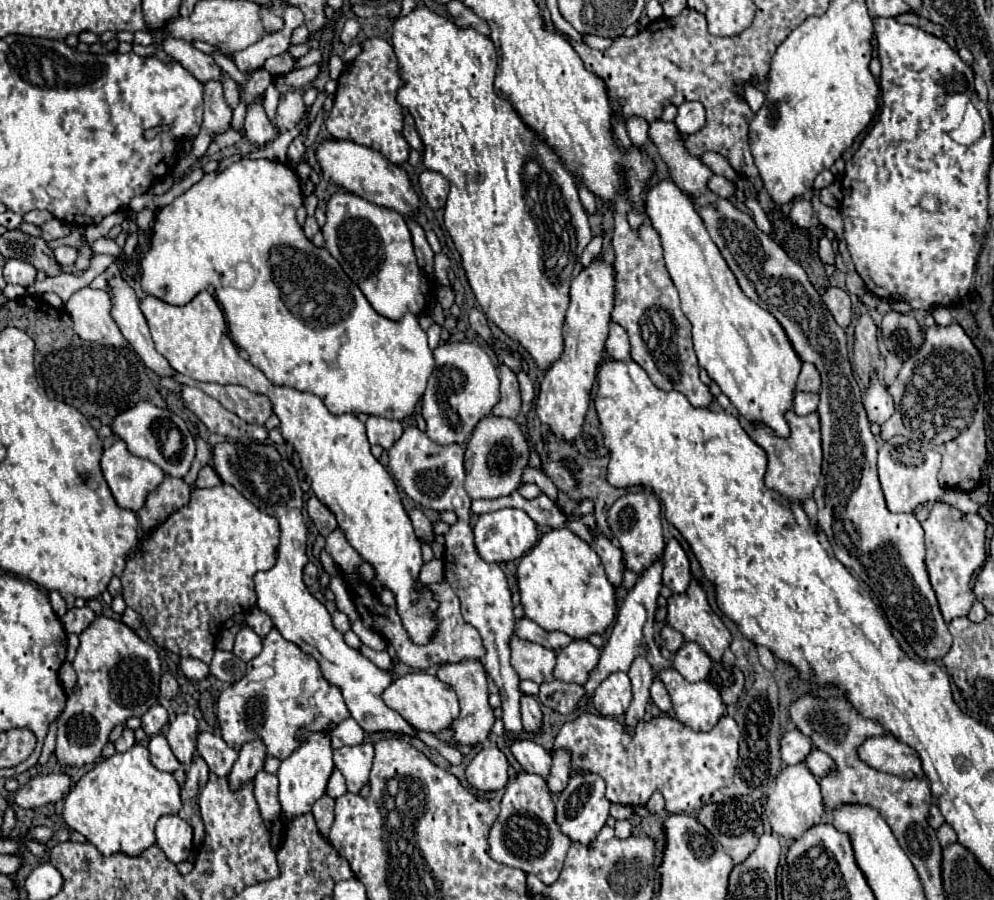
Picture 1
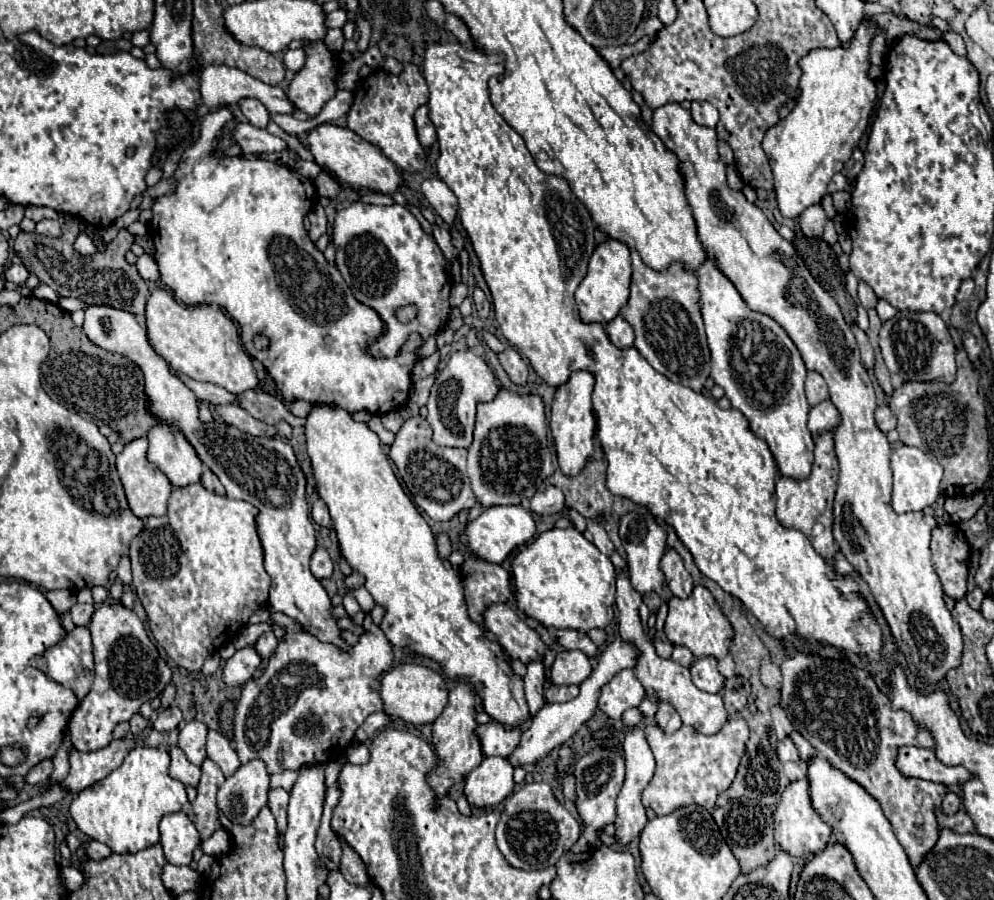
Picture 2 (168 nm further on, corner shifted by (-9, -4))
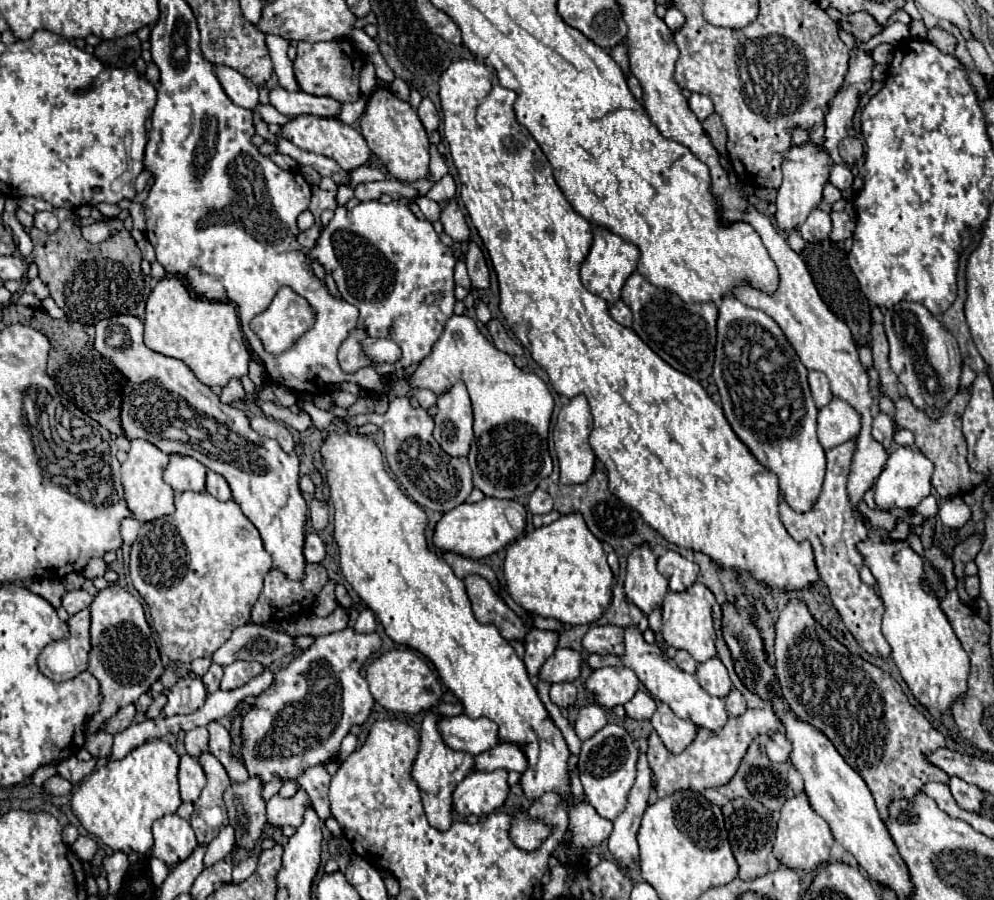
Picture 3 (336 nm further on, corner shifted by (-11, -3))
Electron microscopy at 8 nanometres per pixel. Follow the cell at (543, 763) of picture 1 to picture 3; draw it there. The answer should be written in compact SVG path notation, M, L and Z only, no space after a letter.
M443 717L439 721L439 731L449 747L457 751L467 751L471 755L485 753L499 743L499 727L485 717Z

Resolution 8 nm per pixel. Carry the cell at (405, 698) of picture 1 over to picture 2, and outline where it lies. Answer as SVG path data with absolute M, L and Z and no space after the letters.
M401 662L397 666L391 666L381 676L379 682L381 682L381 700L385 706L385 712L409 724L415 724L415 726L431 724L447 706L449 692L447 692L447 684L443 676L431 670L429 666L423 666L421 662Z

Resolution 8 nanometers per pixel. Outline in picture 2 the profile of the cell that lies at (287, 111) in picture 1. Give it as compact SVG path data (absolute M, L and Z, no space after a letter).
M309 42L303 50L305 66L291 80L287 96L297 110L317 116L321 108L337 94L337 54L323 42Z

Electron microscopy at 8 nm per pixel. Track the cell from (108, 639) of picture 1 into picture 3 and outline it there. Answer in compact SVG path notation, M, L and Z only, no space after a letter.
M111 583L99 591L91 603L91 655L89 671L99 681L101 703L99 711L93 713L85 723L85 735L101 731L101 727L125 705L135 703L143 693L151 689L163 675L163 663L157 645L151 637L151 629L145 621L143 605L137 597L125 591L119 583Z

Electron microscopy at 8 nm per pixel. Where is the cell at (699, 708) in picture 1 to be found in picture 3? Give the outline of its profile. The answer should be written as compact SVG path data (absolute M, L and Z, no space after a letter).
M625 627L623 641L625 641L623 655L605 655L605 657L589 655L587 663L593 669L599 669L599 667L627 667L627 669L633 669L637 673L639 681L647 687L647 691L651 693L653 699L659 699L661 703L667 703L677 717L687 719L687 721L695 723L697 727L705 727L709 731L719 731L727 723L729 717L727 717L727 711L725 711L725 701L705 693L701 689L701 685L697 683L695 675L689 675L683 669L677 669L675 661L669 659L661 647L647 643L643 639L643 633L637 627Z

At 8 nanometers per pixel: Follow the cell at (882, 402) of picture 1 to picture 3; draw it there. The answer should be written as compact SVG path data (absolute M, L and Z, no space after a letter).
M879 413L873 421L873 437L877 441L881 441L881 445L885 445L885 449L889 449L891 441L893 441L893 433L895 433L895 423L887 413Z

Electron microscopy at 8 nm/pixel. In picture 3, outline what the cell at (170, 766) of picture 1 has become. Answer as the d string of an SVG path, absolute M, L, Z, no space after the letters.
M181 755L181 763L179 763L179 787L181 787L181 797L183 801L191 801L195 803L199 793L203 791L207 779L203 773L201 763L191 757L191 755Z

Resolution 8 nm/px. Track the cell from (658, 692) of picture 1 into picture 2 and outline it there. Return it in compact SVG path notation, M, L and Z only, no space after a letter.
M659 702L659 710L655 714L655 722L667 734L673 734L675 730L681 728L681 718L679 718L677 710L669 702Z

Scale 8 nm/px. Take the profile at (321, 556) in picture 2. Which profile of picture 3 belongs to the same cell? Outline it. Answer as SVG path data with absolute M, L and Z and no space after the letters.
M307 533L303 553L305 553L305 559L307 559L309 563L323 563L323 559L325 559L325 555L327 555L327 551L325 551L325 543L321 541L319 535L315 535L315 533Z

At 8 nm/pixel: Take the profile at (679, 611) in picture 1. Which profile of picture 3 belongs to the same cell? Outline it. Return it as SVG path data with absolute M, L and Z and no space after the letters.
M695 583L693 587L685 589L683 593L673 593L669 591L665 601L663 601L663 639L667 645L675 649L685 649L691 653L691 657L697 663L703 663L711 657L717 655L715 649L715 629L713 629L713 617L711 617L711 607L715 603L715 597L709 587L703 583Z

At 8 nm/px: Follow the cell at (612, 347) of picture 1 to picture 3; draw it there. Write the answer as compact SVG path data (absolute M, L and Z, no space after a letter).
M621 299L609 309L609 313L611 313L611 317L613 317L619 325L631 327L631 309L629 309Z

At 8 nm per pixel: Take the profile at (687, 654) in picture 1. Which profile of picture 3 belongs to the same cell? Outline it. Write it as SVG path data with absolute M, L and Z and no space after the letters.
M713 657L705 663L699 663L697 665L697 673L695 673L699 685L709 693L709 695L715 695L715 697L725 697L729 691L731 691L731 679L729 679L729 673L725 669L725 665Z

